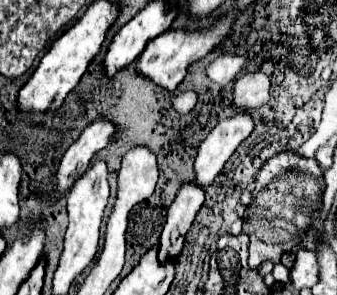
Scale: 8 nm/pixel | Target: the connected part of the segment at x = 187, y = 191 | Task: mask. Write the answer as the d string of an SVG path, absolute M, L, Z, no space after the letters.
M185 184L181 186L175 202L167 210L167 222L159 238L159 250L161 250L161 262L165 258L173 258L173 262L179 260L185 244L185 236L203 206L203 190L197 188L195 184Z

